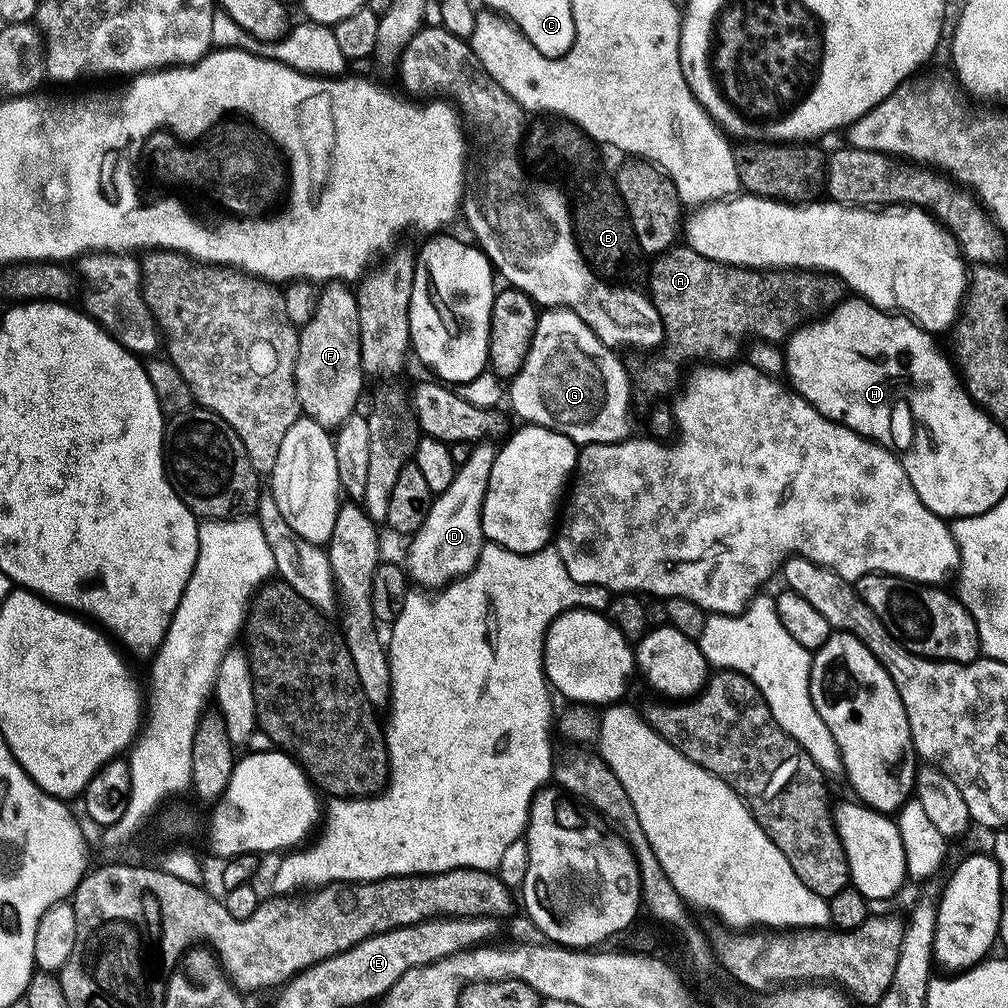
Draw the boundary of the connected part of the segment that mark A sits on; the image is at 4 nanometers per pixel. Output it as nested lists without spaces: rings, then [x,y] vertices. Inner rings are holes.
[[[677,246],[655,257],[653,264],[656,265],[650,268],[650,299],[665,327],[662,358],[644,361],[645,357],[636,352],[623,359],[624,368],[633,381],[633,393],[639,409],[650,410],[667,399],[666,396],[671,397],[679,391],[685,360],[724,366],[737,359],[735,356],[739,354],[744,340],[755,338],[767,344],[783,345],[798,329],[829,315],[846,299],[844,283],[831,274],[748,271],[747,268],[728,267],[706,257],[695,256],[684,246]],[[735,308],[744,312],[744,316],[752,316],[752,320],[732,320]]]

